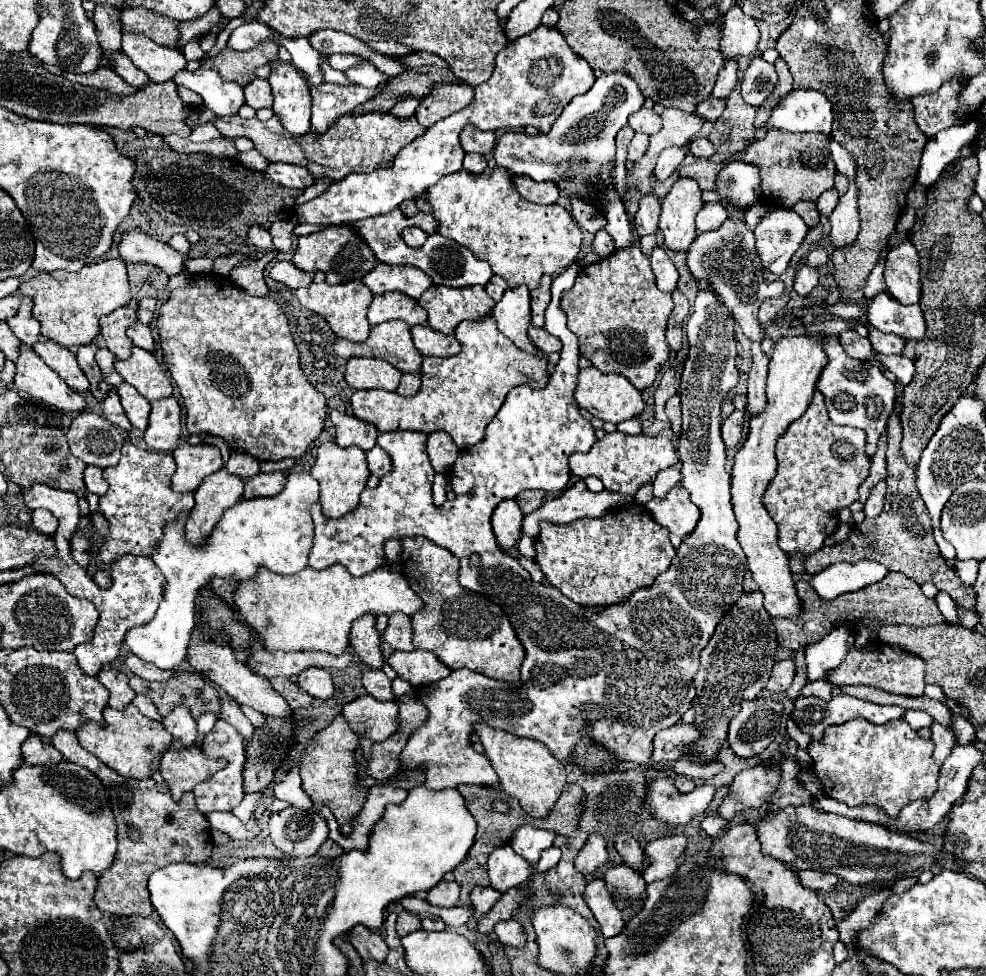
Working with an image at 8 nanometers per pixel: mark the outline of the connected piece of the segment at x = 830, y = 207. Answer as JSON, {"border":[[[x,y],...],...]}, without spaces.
{"border":[[[832,189],[832,191],[824,191],[824,193],[818,197],[818,201],[816,201],[816,205],[818,205],[818,213],[824,215],[824,217],[828,217],[828,215],[834,211],[836,203],[838,203],[838,193],[836,193],[836,189]]]}

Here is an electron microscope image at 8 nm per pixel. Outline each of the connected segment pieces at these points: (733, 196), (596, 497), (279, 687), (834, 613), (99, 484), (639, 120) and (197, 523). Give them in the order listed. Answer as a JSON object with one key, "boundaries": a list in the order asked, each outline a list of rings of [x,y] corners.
{"boundaries":[[[[744,161],[728,163],[718,175],[720,195],[728,195],[732,203],[738,203],[742,209],[756,201],[756,191],[760,191],[758,167]]],[[[580,479],[560,497],[546,501],[540,509],[526,515],[522,521],[522,531],[534,539],[540,531],[538,523],[542,519],[566,525],[566,523],[572,523],[582,517],[602,517],[610,507],[624,505],[624,503],[630,503],[630,499],[620,497],[618,493],[608,493],[608,491],[592,493],[592,491],[588,491],[586,483]]],[[[276,677],[276,679],[270,679],[270,683],[286,699],[286,703],[290,705],[292,711],[302,709],[302,707],[310,707],[312,701],[314,701],[306,691],[300,691],[300,687],[296,683],[292,683],[290,679]]],[[[888,573],[880,583],[868,585],[854,593],[844,593],[832,601],[820,599],[816,595],[816,591],[812,591],[810,583],[806,583],[806,581],[796,583],[796,593],[802,601],[802,613],[792,619],[782,619],[782,617],[772,619],[778,643],[792,651],[812,645],[812,643],[818,643],[828,631],[832,631],[834,627],[840,627],[840,625],[870,627],[872,639],[874,639],[874,637],[878,637],[878,629],[882,625],[900,623],[900,625],[924,627],[924,625],[934,625],[934,623],[944,621],[944,617],[940,615],[940,611],[936,607],[936,601],[924,597],[924,593],[920,591],[920,585],[916,585],[916,581],[912,581],[900,573]]],[[[88,465],[84,471],[84,483],[86,489],[94,495],[104,495],[108,491],[108,481],[102,477],[102,469],[96,469],[92,465]]],[[[638,109],[636,113],[630,115],[628,119],[628,125],[634,129],[634,131],[640,131],[640,133],[646,133],[646,135],[654,135],[660,131],[660,125],[662,125],[662,119],[660,115],[656,115],[652,109]]],[[[220,469],[206,477],[200,489],[194,493],[196,505],[190,511],[188,523],[184,527],[186,541],[204,547],[222,513],[242,499],[242,489],[242,479],[228,473],[226,469]]]]}

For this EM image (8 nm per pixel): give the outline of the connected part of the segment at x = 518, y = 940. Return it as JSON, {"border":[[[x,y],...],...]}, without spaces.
{"border":[[[508,919],[508,921],[500,921],[494,927],[494,933],[498,935],[498,939],[502,941],[502,945],[512,945],[512,947],[520,947],[526,941],[526,935],[522,931],[522,925],[516,919]]]}

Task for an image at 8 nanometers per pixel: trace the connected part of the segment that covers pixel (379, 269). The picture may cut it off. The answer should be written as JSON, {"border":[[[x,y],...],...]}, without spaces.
{"border":[[[378,263],[364,279],[362,283],[376,295],[386,291],[400,291],[412,299],[418,299],[430,285],[432,279],[416,267],[392,267]]]}

